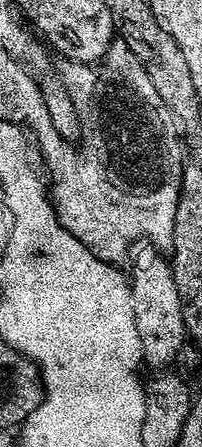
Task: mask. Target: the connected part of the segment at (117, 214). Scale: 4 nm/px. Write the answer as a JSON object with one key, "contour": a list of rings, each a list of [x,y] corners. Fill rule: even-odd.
{"contour":[[[115,40],[100,59],[99,66],[70,62],[67,67],[60,82],[70,94],[76,110],[82,147],[73,150],[70,147],[73,145],[54,130],[52,120],[44,112],[39,113],[38,122],[28,126],[29,133],[36,139],[36,146],[42,149],[42,158],[50,173],[48,197],[60,224],[72,232],[76,240],[83,242],[98,259],[111,264],[122,264],[126,257],[127,261],[132,254],[130,245],[133,242],[145,240],[158,248],[171,247],[176,204],[179,203],[179,188],[182,186],[184,144],[180,128],[161,100],[144,64],[126,42]]]}

